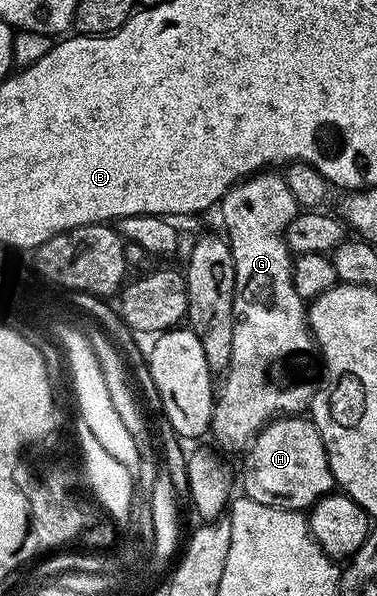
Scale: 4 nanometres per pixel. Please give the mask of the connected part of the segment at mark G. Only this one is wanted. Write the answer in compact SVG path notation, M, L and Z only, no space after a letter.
M260 172L236 182L217 207L217 213L223 217L222 229L231 243L235 265L233 344L229 352L229 364L221 374L223 387L218 387L215 396L215 411L209 431L210 437L215 437L214 445L223 452L246 451L255 435L267 423L275 418L302 415L315 399L317 350L307 324L307 306L294 287L293 255L285 237L289 224L300 212L297 200L293 200L293 192L289 192L286 177L279 172Z

